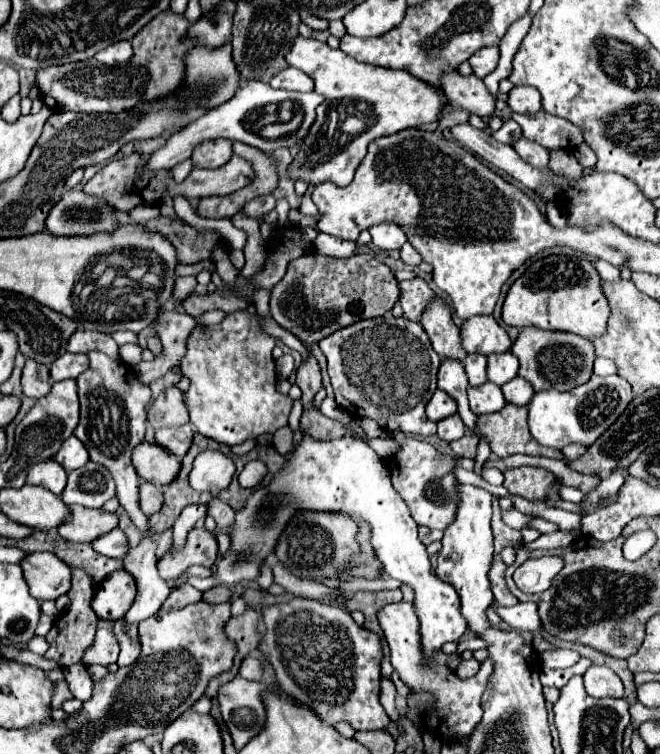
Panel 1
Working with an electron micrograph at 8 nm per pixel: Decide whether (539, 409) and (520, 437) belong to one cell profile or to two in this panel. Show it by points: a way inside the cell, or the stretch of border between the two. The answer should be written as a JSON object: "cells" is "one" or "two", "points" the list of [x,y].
{"cells":"two","points":[[527,406],[527,423],[530,431],[530,436],[532,436],[532,438],[542,446],[547,446],[562,451]]}

